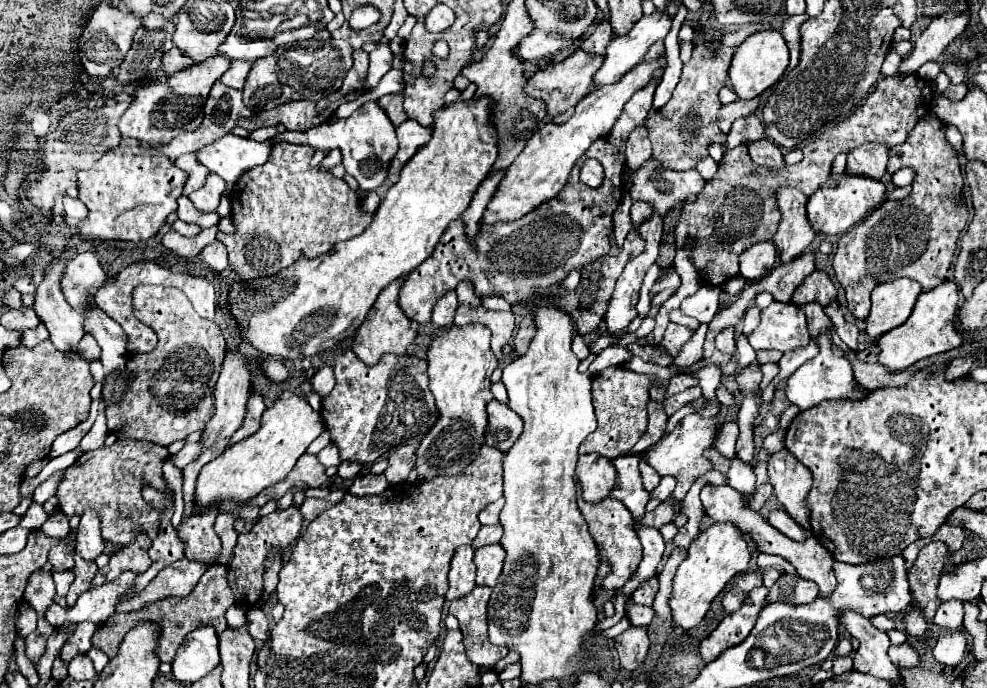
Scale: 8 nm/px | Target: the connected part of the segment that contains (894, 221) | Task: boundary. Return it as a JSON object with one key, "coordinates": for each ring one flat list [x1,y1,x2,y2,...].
{"coordinates":[[927,114,909,132,909,138,889,150,887,172,911,166,917,170,913,190,907,198,881,204,865,222,841,236,833,258,833,270,847,292,847,304,855,318,865,320,871,308,871,290,879,282,895,278,917,280,923,290,935,288,945,280,953,260,957,238,967,224,967,206,963,196,963,178,957,152,945,140,945,124]]}

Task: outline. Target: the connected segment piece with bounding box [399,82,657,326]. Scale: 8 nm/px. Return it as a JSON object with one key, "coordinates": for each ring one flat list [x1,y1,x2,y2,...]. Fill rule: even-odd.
{"coordinates":[[657,82,633,94,613,130,605,138,593,142,585,156,575,162,573,174,565,188,555,198,537,206,531,216,525,214,515,222,481,226,475,240,467,238,465,222,461,218,453,220,431,258,417,266,417,270,413,270,401,286,399,306,405,316,421,326,431,322,433,302,437,302,437,298,445,296,449,290,455,290,463,280,473,284,479,298,503,296,509,304,525,304,535,296,559,286,571,270,583,270,597,258,607,256,611,250,613,214,623,198,621,176,625,172,625,142,629,132,647,118,653,104,655,86],[587,158,597,158,605,168,605,180,599,188,589,188,579,180,579,170]]}

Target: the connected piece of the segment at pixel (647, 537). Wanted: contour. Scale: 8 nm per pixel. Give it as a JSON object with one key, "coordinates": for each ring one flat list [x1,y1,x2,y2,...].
{"coordinates":[[639,528,637,530,639,538,641,538,641,544,643,544,643,560,639,564,639,568,635,570,635,574,625,582,623,588,619,588,613,596,613,604,615,604,615,616,613,618,607,618,597,624,594,631,605,630,615,626,623,616,625,612,625,602,631,598,631,594,643,584,647,582,649,578,657,576,657,567,663,558,665,551,665,541,659,530,653,530,653,528]]}

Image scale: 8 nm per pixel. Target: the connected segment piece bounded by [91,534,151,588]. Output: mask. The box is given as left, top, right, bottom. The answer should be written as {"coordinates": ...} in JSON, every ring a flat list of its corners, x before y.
{"coordinates":[[139,534,135,542,117,550,105,568,97,570,91,588,109,584,115,578,119,578,119,574,123,574,123,572,135,572,135,574,145,572,151,566,151,560,147,556,149,546,151,546,151,540,147,538,147,534]]}

